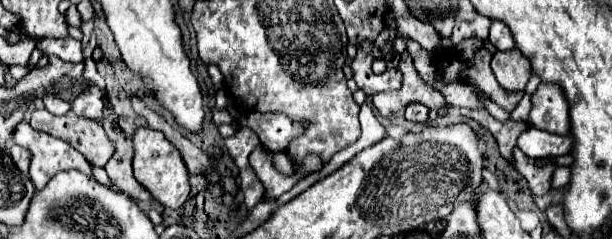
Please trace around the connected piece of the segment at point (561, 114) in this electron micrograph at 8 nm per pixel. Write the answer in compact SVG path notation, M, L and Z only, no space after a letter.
M543 83L531 97L529 125L555 135L567 135L567 101L557 85Z

